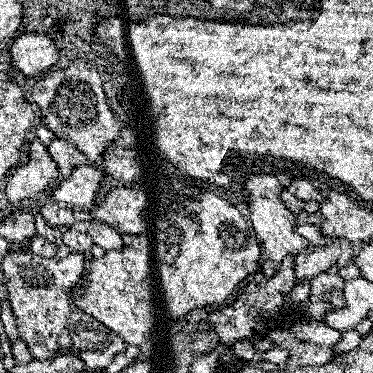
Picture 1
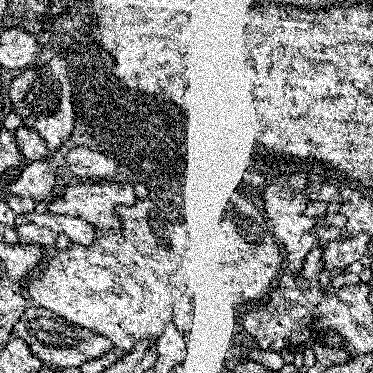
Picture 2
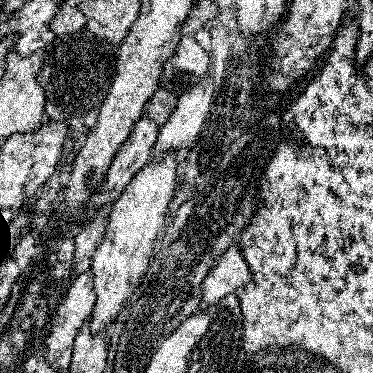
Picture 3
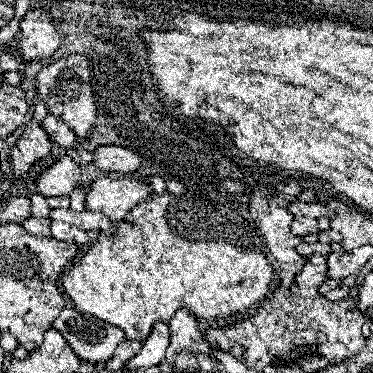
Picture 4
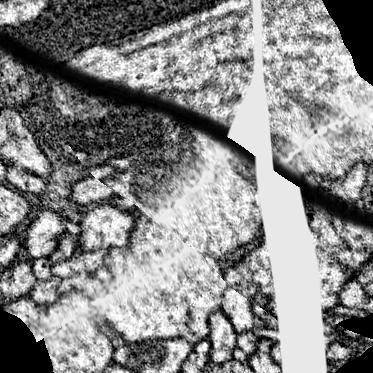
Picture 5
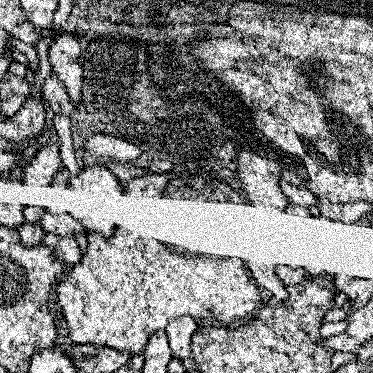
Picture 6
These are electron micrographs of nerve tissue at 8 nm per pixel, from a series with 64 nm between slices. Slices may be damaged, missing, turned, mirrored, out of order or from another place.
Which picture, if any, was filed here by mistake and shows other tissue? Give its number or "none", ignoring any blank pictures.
3

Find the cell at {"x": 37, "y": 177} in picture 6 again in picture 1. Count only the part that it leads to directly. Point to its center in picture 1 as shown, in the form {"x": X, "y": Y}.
{"x": 80, "y": 190}

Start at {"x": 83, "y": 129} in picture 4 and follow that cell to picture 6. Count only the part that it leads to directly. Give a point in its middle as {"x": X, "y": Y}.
{"x": 65, "y": 54}

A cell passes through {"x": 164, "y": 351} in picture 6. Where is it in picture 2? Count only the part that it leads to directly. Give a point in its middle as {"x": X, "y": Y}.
{"x": 133, "y": 366}

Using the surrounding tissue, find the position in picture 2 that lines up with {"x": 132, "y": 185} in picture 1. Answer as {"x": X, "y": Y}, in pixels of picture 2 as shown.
{"x": 100, "y": 184}

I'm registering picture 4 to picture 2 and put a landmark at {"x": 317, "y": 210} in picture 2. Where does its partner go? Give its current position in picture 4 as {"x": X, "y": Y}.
{"x": 312, "y": 227}

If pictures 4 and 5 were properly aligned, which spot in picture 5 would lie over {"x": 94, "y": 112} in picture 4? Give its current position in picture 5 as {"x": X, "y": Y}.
{"x": 52, "y": 157}

